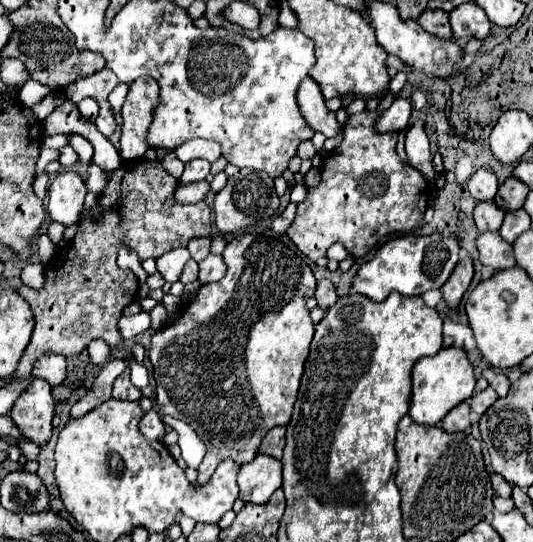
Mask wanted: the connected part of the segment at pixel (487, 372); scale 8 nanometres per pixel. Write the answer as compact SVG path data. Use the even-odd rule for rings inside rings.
M484 369L484 379L496 389L496 393L498 393L498 397L504 397L504 395L508 395L508 389L510 389L510 379L504 375L504 373L500 373L500 371L496 371L496 369Z

